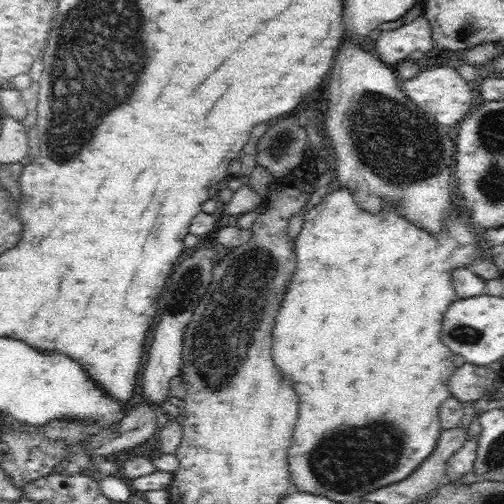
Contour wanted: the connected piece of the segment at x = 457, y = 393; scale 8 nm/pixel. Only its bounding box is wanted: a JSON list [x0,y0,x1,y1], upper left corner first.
[448,363,487,402]

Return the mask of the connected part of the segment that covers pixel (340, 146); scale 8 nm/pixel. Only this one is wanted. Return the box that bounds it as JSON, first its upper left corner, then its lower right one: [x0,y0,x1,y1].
[328,42,454,234]

